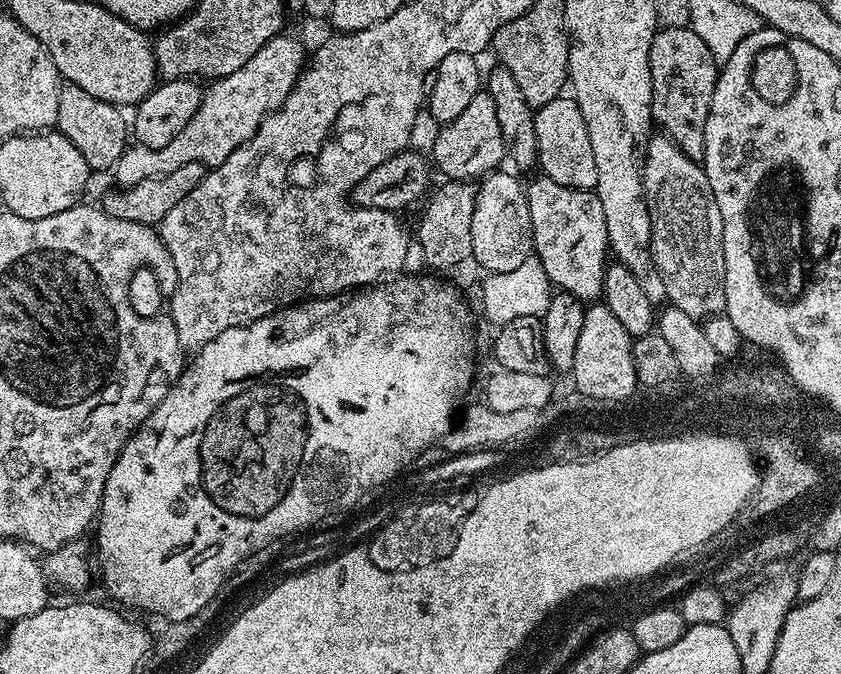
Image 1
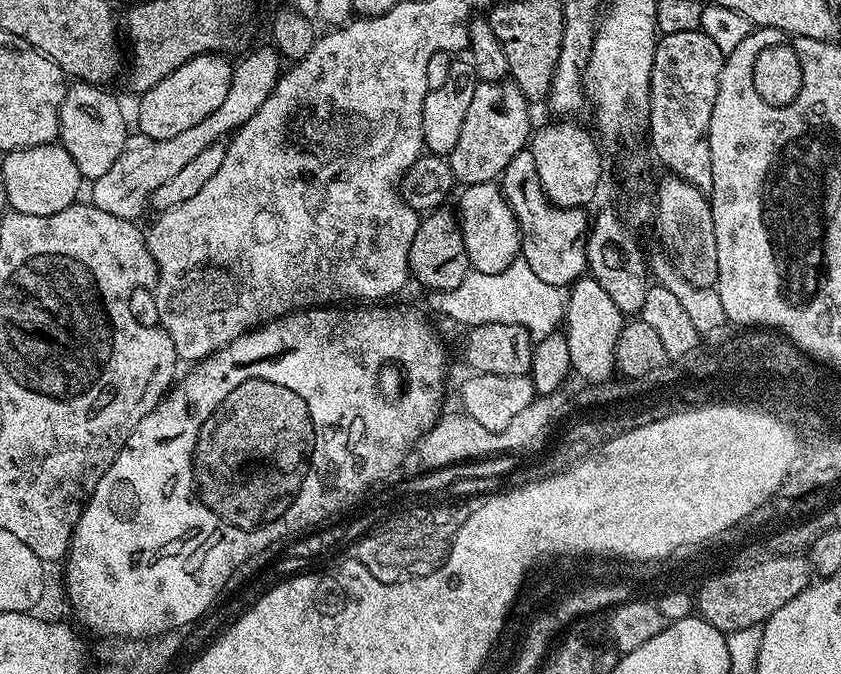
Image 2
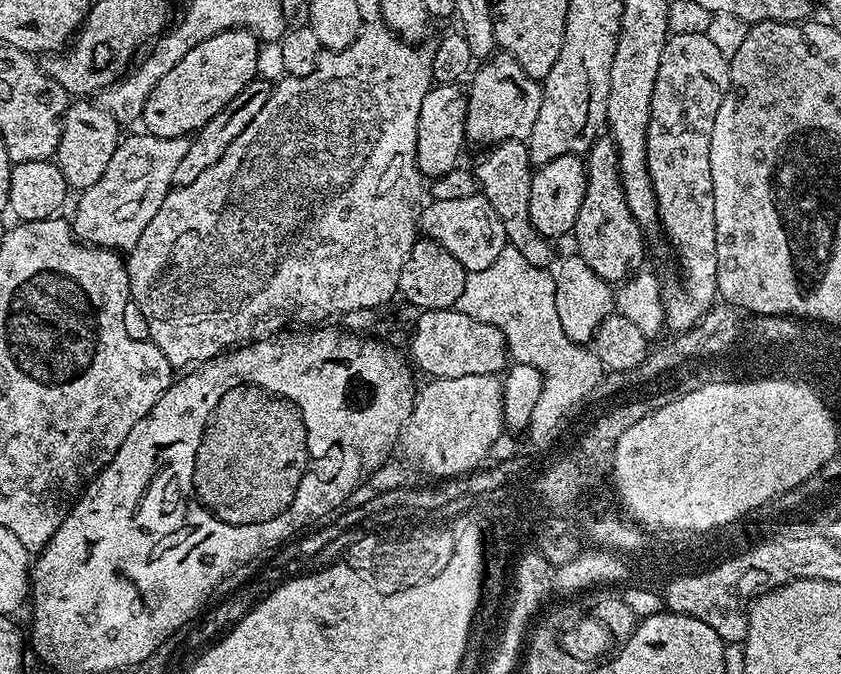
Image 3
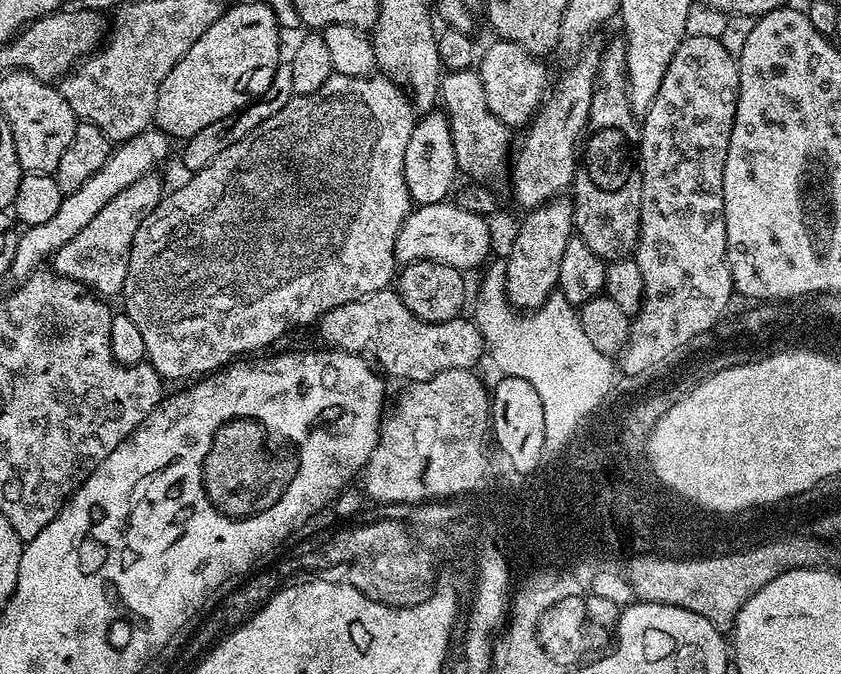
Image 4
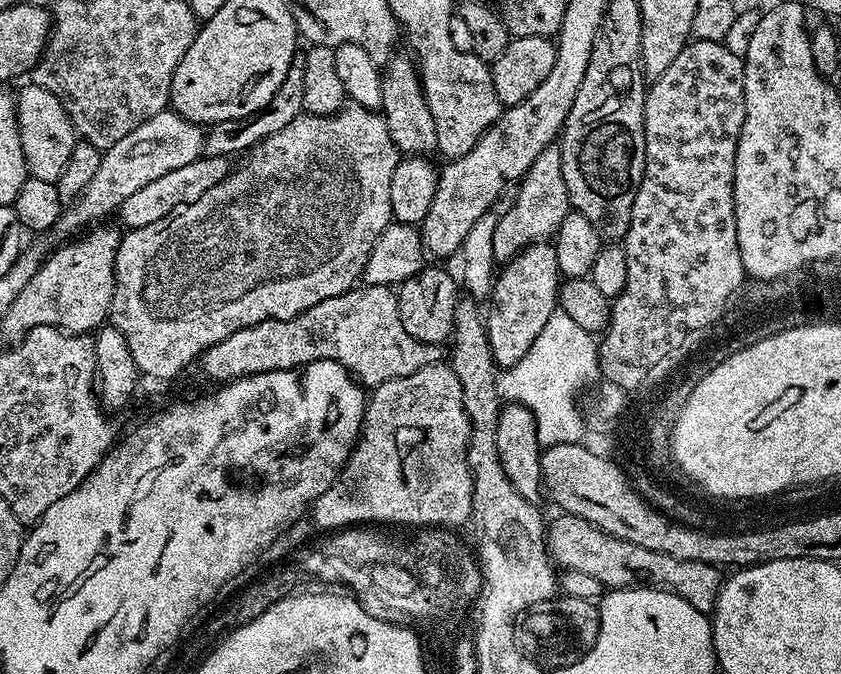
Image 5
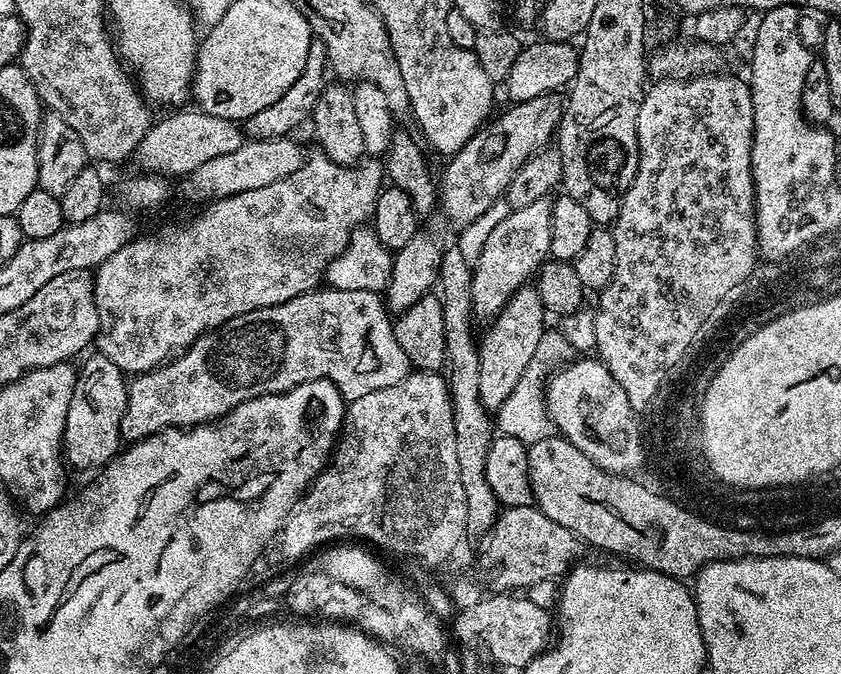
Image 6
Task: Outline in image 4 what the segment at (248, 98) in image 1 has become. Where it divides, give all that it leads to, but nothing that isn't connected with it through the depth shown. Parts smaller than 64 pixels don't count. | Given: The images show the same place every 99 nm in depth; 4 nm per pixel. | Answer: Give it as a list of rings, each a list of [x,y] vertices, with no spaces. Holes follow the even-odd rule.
[[[156,174],[138,178],[138,182],[114,194],[114,198],[110,198],[110,202],[106,202],[106,206],[102,206],[102,210],[98,210],[98,214],[94,214],[94,218],[90,218],[90,222],[51,257],[50,264],[56,275],[76,280],[101,297],[119,297],[128,277],[134,234],[138,234],[138,226],[146,222],[148,215],[160,205],[161,199],[160,180]]]

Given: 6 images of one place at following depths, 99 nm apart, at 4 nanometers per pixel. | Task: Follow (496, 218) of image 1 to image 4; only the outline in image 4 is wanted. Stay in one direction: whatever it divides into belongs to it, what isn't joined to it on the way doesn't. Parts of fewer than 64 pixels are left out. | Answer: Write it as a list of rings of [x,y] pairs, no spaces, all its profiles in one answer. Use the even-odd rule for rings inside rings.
[[[455,202],[413,207],[398,232],[396,259],[401,265],[412,264],[415,260],[437,260],[461,270],[479,269],[489,259],[488,251],[492,248],[492,232],[487,222],[483,215],[471,213]]]

